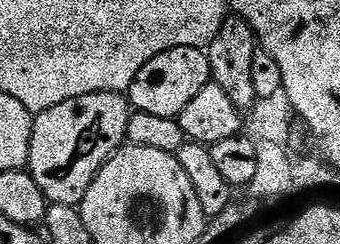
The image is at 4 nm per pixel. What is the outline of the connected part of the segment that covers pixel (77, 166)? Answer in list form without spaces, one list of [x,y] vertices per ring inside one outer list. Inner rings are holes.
[[[119,92],[86,94],[82,98],[70,98],[70,102],[50,106],[50,110],[45,112],[35,113],[32,121],[27,171],[32,173],[34,182],[38,182],[42,194],[48,201],[52,204],[71,204],[73,206],[78,206],[83,202],[86,190],[90,190],[94,178],[100,172],[100,167],[125,143],[129,115],[128,97]]]

